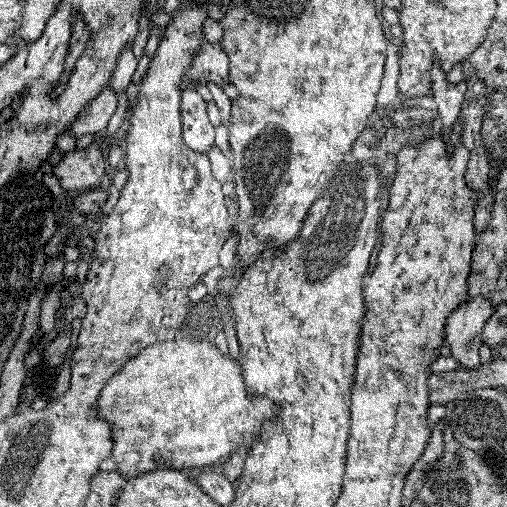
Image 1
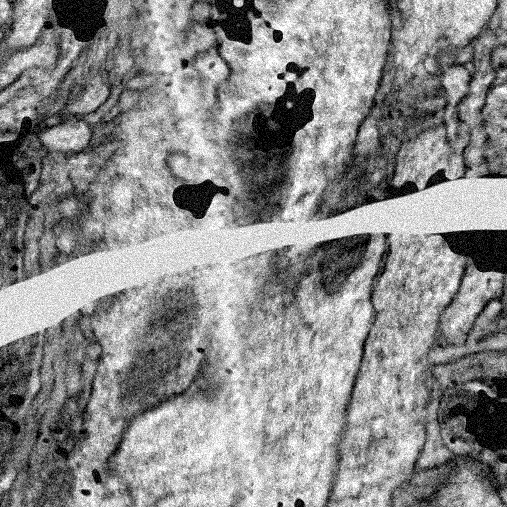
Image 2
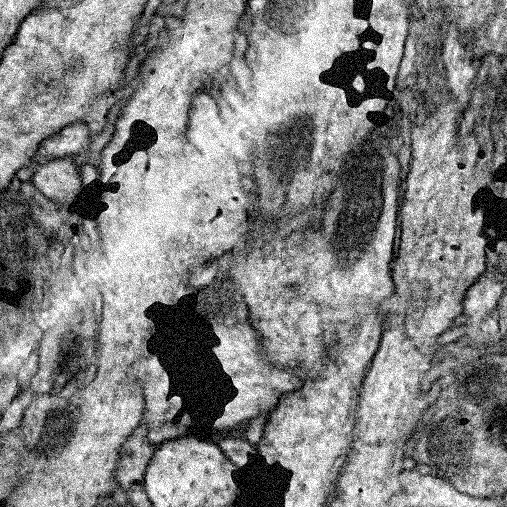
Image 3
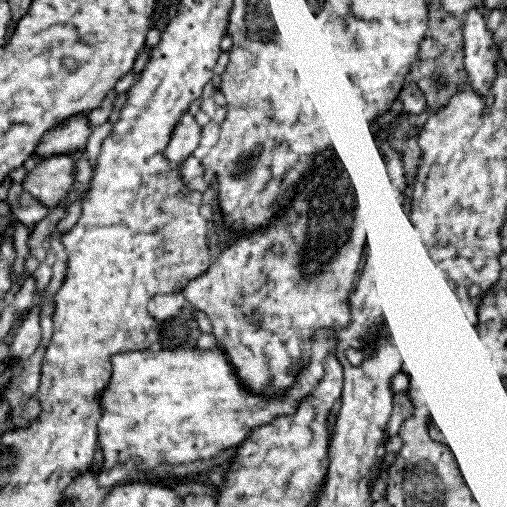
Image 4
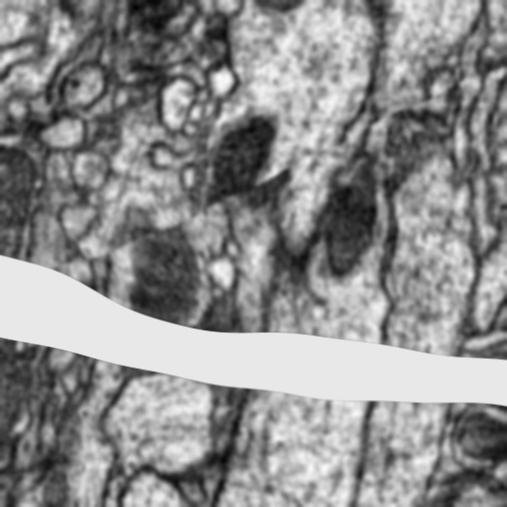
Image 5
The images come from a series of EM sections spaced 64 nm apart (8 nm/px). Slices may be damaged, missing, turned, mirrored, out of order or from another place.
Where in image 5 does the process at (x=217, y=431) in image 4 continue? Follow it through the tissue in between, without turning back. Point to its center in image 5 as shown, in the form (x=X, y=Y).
(x=163, y=420)

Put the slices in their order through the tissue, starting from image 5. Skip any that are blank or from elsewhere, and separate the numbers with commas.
5, 2, 1, 3, 4

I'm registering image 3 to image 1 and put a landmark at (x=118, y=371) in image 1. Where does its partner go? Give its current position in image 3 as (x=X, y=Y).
(x=137, y=353)

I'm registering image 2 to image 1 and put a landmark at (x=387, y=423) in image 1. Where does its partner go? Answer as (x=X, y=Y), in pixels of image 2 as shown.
(x=376, y=435)

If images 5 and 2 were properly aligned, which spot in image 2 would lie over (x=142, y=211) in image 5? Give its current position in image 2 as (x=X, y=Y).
(x=181, y=275)

